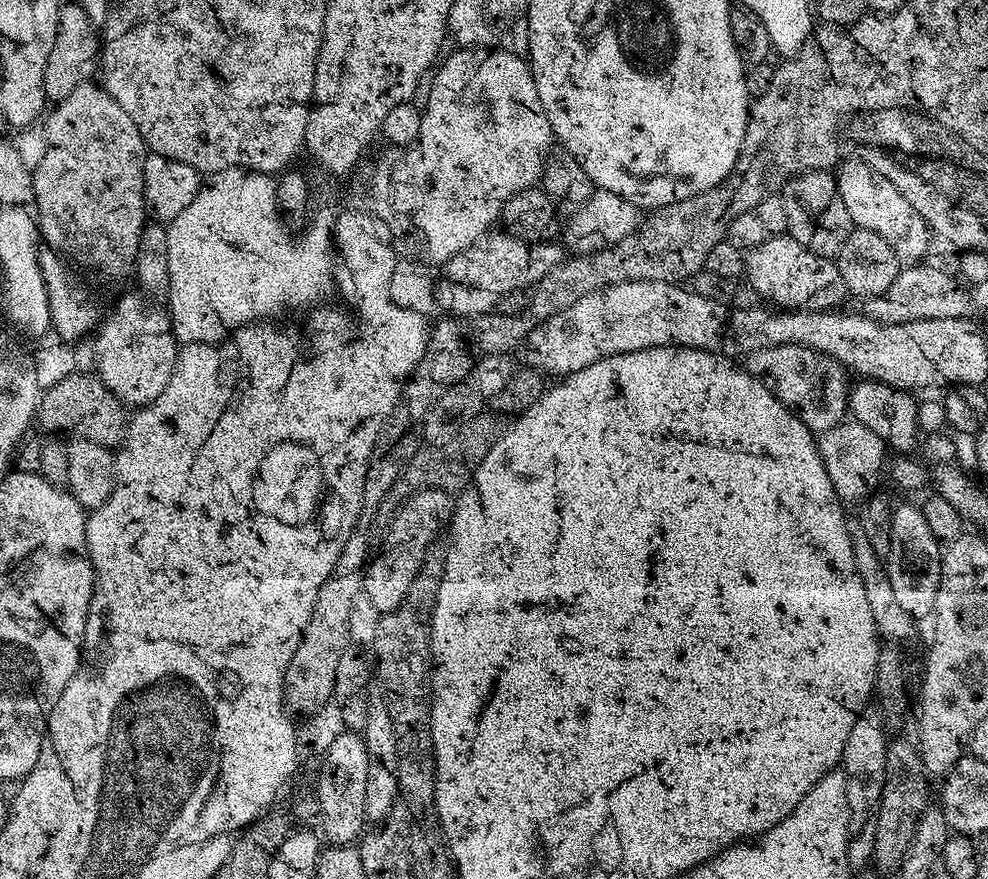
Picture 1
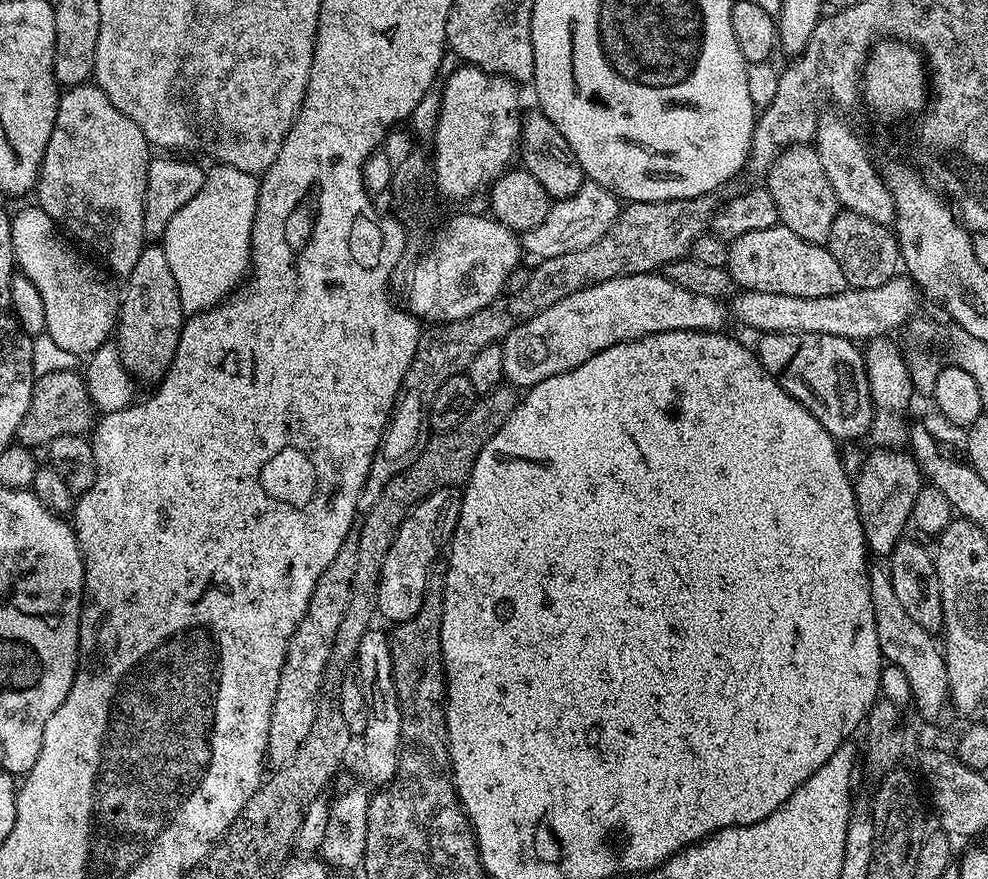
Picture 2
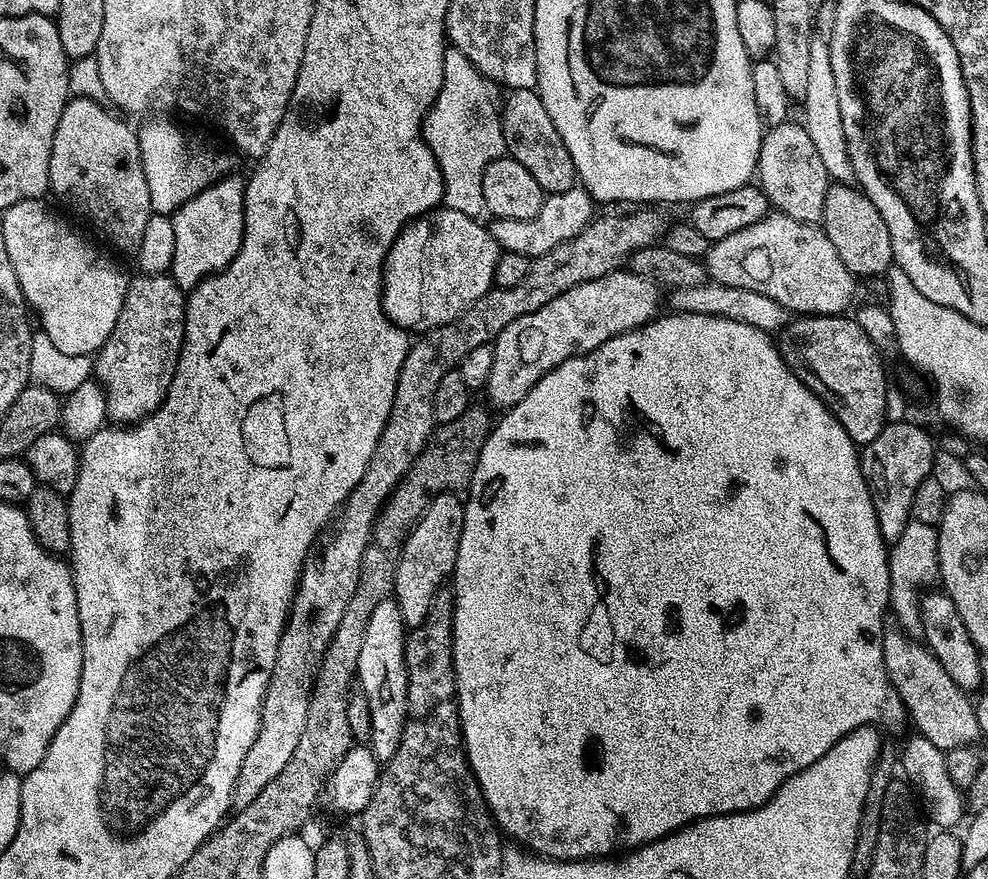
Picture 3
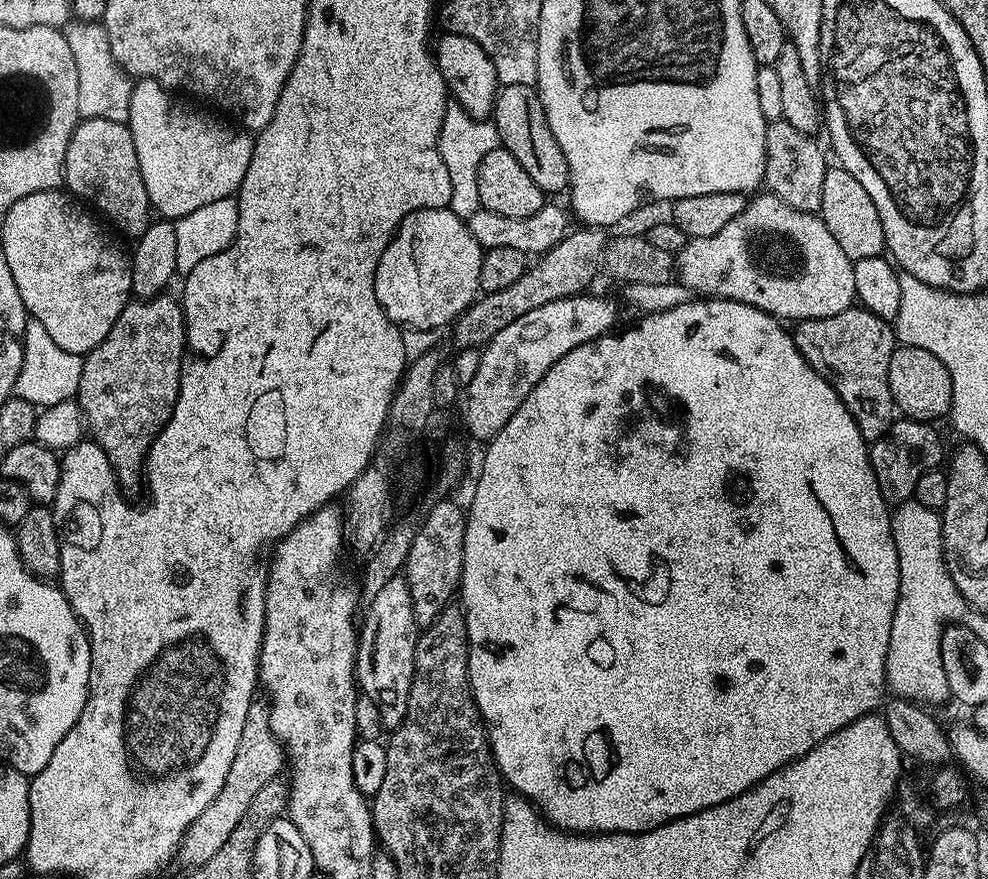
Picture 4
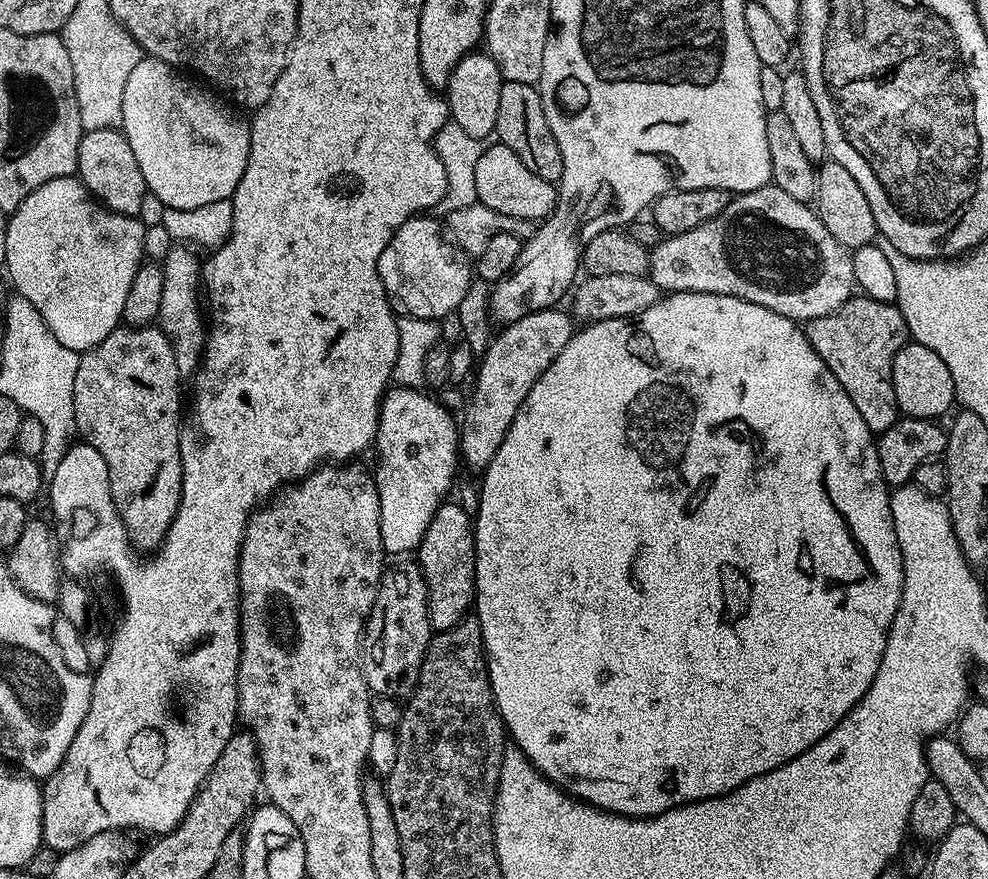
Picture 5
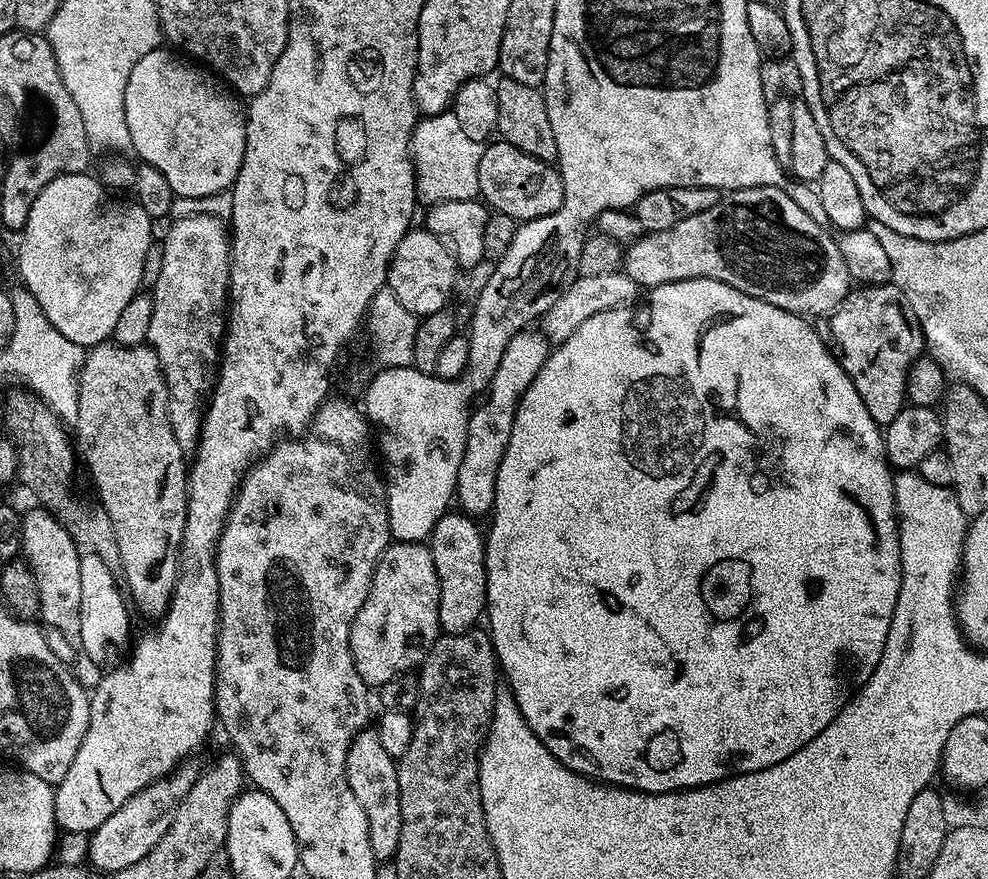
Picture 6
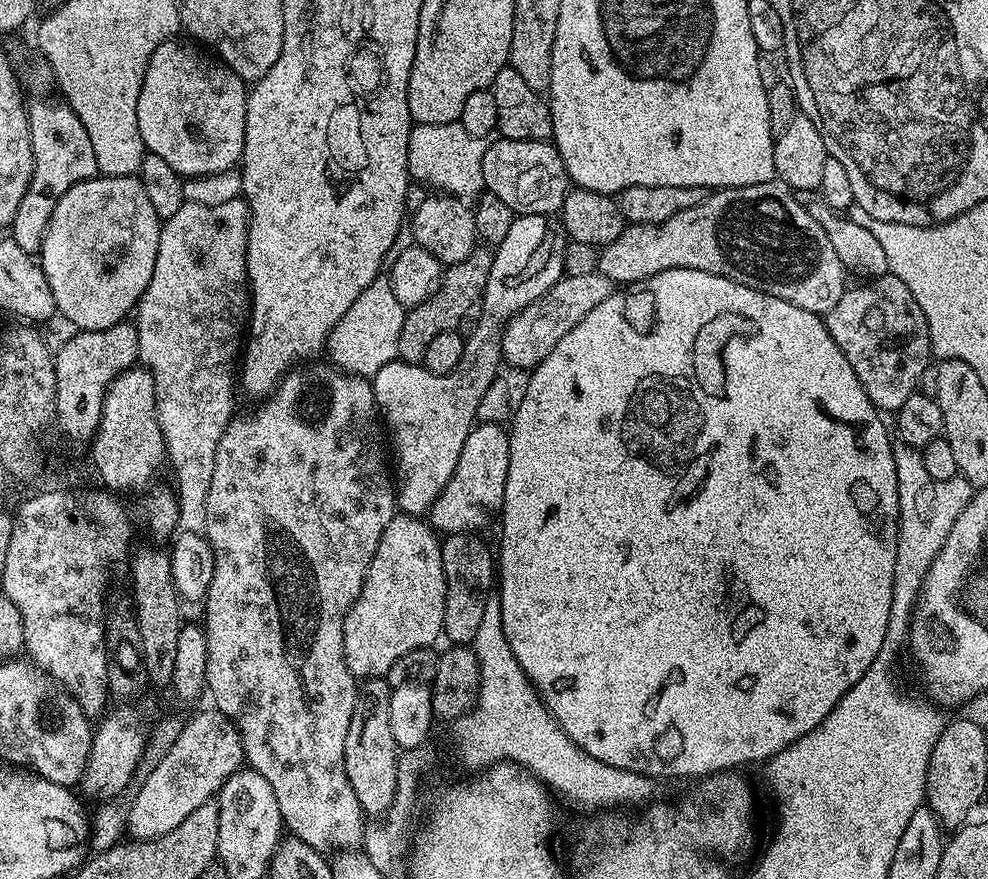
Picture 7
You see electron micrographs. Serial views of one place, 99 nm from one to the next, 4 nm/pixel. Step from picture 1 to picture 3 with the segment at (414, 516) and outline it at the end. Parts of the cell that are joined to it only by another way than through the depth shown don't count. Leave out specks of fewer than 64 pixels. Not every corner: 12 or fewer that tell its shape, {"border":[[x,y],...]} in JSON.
{"border":[[443,492],[406,538],[392,587],[424,624],[456,569],[464,500]]}

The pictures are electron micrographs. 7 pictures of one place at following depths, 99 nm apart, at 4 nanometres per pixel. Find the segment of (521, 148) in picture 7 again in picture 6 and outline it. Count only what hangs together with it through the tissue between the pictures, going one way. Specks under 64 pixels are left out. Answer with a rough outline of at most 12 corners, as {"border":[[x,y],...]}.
{"border":[[502,139],[478,165],[479,199],[517,222],[554,214],[549,161]]}

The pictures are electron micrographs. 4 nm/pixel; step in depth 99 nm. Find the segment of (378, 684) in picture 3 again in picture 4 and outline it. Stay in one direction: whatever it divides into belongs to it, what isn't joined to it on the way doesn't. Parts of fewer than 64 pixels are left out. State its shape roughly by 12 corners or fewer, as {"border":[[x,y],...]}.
{"border":[[403,575],[367,601],[356,679],[384,727],[406,718],[416,669]]}

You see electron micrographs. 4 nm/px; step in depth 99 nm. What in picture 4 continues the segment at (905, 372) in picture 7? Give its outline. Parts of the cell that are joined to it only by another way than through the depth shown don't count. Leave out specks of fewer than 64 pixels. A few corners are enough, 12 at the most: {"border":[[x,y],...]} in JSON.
{"border":[[853,306],[799,321],[792,341],[862,438],[894,419],[893,325]]}

